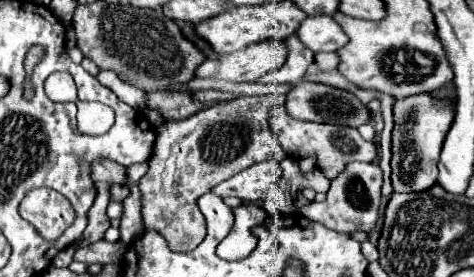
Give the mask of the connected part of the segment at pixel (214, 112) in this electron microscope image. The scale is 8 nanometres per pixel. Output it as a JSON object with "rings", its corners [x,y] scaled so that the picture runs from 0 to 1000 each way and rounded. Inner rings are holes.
{"rings":[[[574,343],[502,350],[460,365],[405,422],[354,437],[329,458],[329,523],[316,610],[295,653],[304,819],[338,834],[363,906],[384,913],[418,892],[435,856],[435,812],[414,747],[414,718],[536,588],[565,574],[591,581],[603,567],[565,451],[570,401],[586,379],[586,357]]]}

